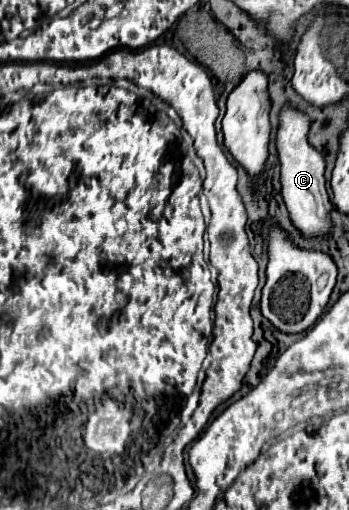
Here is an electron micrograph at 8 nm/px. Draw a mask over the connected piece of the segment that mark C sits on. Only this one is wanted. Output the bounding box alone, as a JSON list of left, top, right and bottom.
[276,104,330,236]

